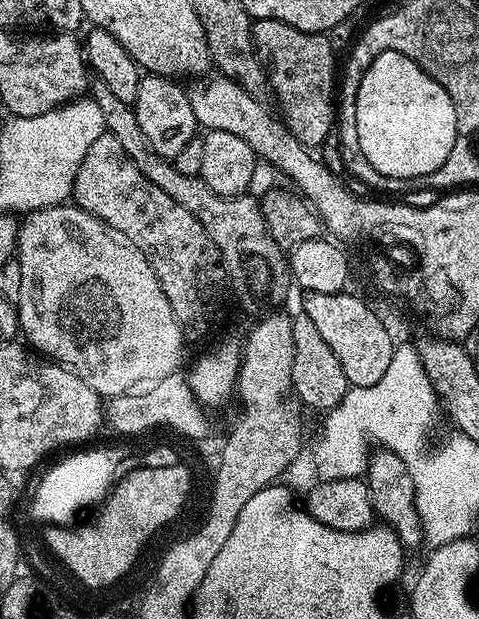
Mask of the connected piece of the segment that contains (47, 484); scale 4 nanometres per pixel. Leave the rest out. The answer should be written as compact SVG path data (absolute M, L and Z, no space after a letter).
M101 448L87 450L69 456L57 463L38 484L33 496L34 516L53 526L65 526L81 510L96 502L100 503L117 479L117 466L119 460L125 457L126 451L119 448Z

